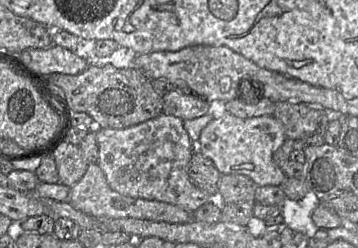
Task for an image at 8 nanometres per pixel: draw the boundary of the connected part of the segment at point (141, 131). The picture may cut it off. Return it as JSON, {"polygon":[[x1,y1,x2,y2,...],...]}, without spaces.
{"polygon":[[162,112,155,118,122,129,97,128,96,140,97,164,104,172,108,185,122,195,170,203,190,213,210,199,216,198,199,189,189,178,188,163,196,150,196,144,184,129,183,120,176,116]]}

